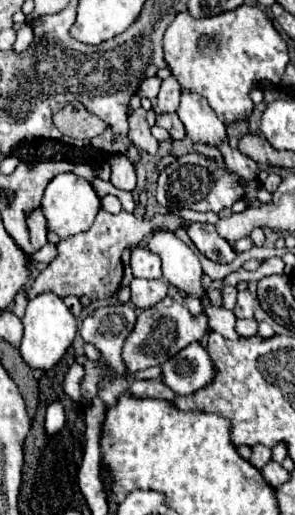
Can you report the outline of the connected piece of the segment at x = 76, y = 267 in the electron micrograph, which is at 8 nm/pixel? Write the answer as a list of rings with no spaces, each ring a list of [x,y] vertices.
[[[101,209],[89,231],[57,243],[57,249],[59,249],[57,259],[53,259],[39,273],[39,277],[35,279],[27,295],[35,297],[39,293],[51,291],[59,295],[61,299],[67,295],[75,295],[75,297],[87,297],[91,301],[107,301],[113,297],[113,293],[121,285],[121,279],[123,279],[121,253],[125,247],[137,247],[141,239],[151,235],[153,231],[177,231],[177,229],[187,229],[187,225],[189,223],[175,213],[155,215],[151,219],[137,219],[133,213],[127,213],[127,211],[111,215],[105,209]]]

